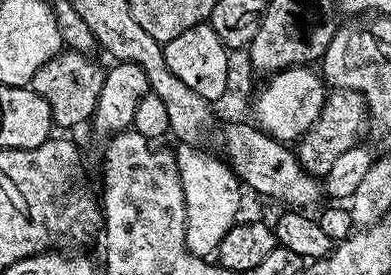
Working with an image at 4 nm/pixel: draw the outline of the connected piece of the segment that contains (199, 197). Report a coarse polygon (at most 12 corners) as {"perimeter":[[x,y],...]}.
{"perimeter":[[196,146],[174,150],[186,247],[207,259],[238,218],[243,185]]}

